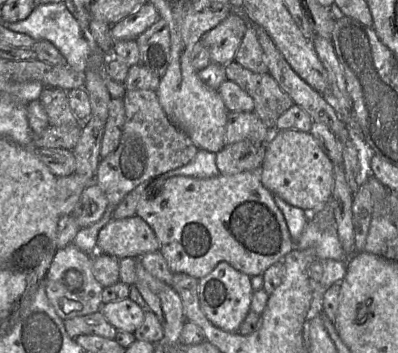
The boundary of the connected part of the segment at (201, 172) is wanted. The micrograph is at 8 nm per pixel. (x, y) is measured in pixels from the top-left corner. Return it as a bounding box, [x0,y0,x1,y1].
[152,149,220,188]

